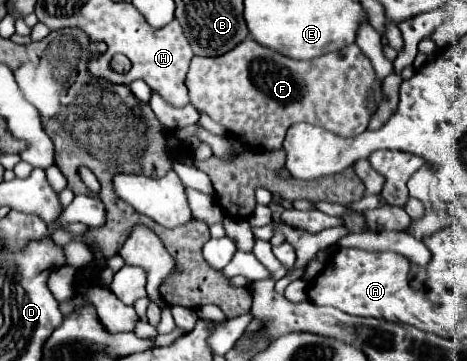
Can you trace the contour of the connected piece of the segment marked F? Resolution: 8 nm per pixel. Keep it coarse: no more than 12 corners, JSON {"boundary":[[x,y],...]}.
{"boundary":[[247,38],[193,58],[191,104],[257,150],[291,124],[367,130],[371,60]]}

